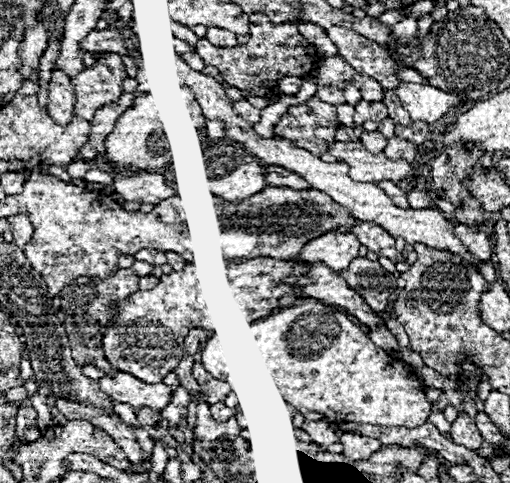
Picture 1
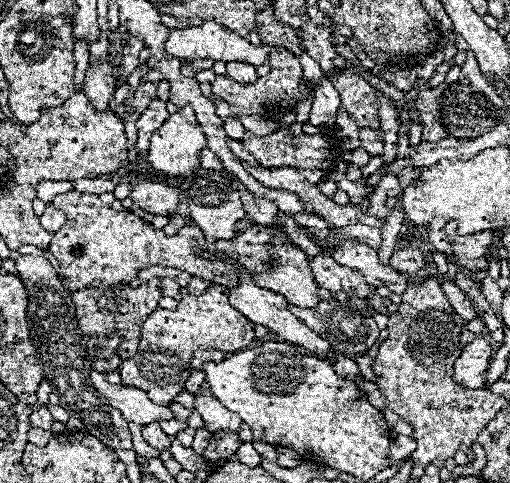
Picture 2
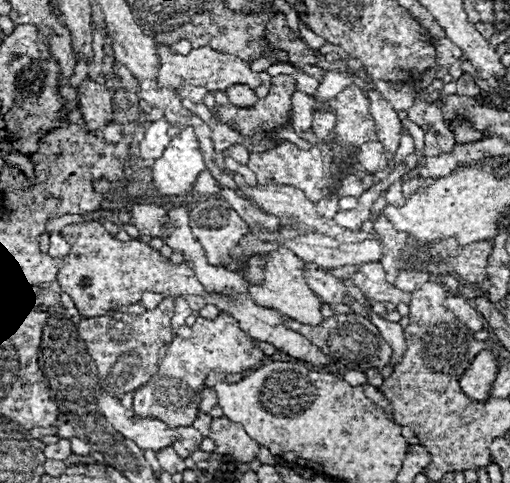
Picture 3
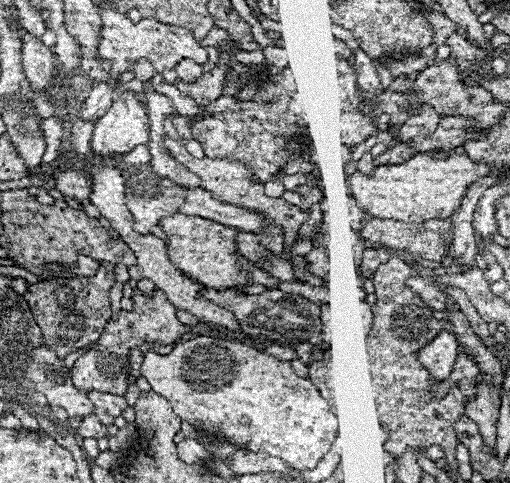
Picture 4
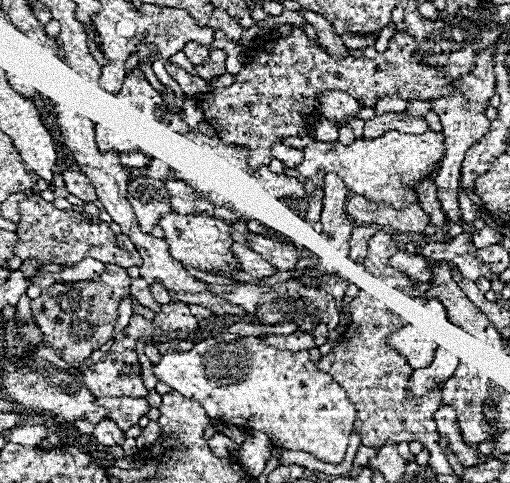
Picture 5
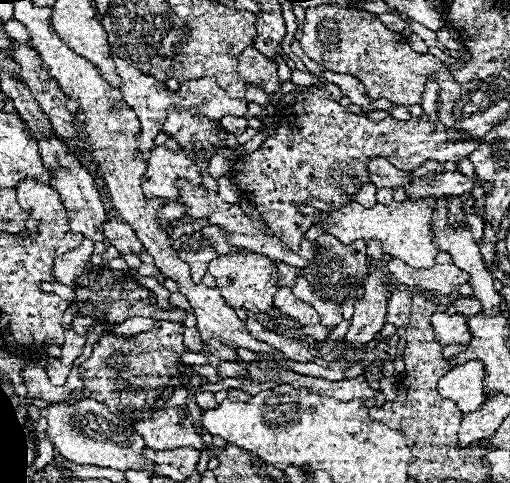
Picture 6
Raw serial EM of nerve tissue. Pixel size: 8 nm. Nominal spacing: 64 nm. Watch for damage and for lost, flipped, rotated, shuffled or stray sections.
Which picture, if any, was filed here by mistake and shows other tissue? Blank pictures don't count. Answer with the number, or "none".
none

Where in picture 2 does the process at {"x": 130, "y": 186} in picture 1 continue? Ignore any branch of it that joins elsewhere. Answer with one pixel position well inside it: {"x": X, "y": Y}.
{"x": 154, "y": 198}

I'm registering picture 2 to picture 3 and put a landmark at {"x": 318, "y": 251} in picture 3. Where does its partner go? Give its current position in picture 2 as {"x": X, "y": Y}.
{"x": 311, "y": 233}

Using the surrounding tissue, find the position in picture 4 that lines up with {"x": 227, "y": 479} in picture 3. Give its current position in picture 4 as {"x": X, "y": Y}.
{"x": 150, "y": 451}

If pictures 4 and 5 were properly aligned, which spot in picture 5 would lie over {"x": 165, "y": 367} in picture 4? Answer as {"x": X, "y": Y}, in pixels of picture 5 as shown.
{"x": 188, "y": 366}

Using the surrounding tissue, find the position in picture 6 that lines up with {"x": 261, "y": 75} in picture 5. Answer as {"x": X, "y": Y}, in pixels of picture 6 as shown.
{"x": 297, "y": 143}

